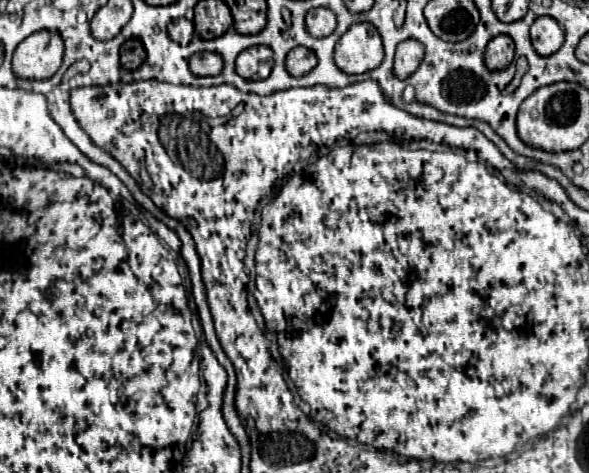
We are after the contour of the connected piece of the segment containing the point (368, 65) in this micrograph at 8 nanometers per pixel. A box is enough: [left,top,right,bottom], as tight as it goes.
[335,24,383,74]

